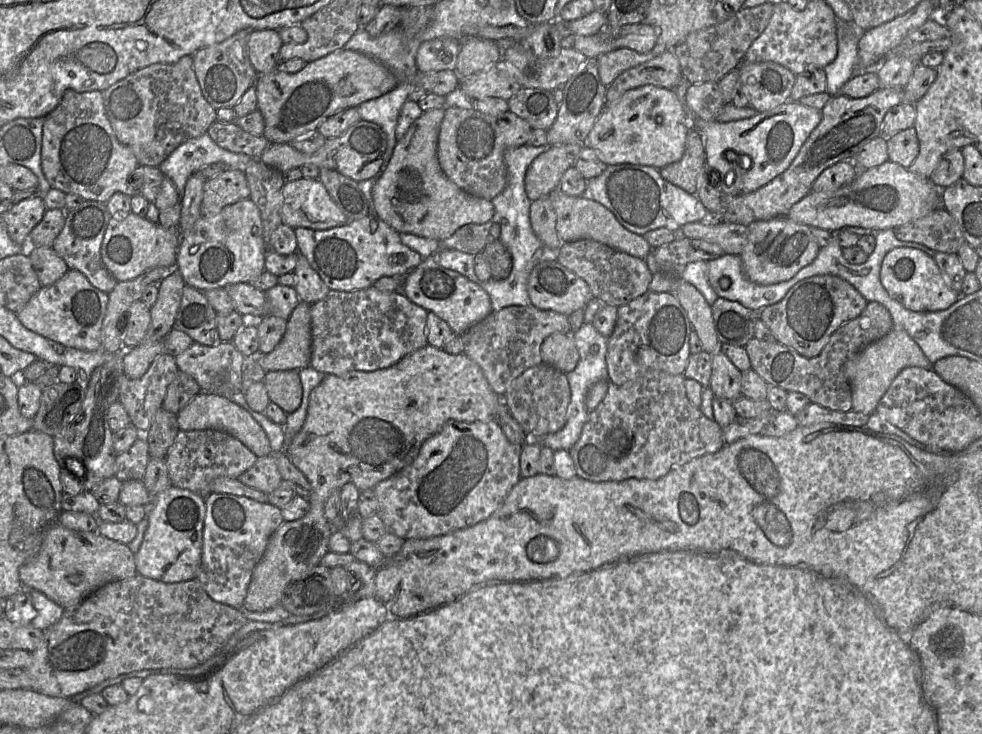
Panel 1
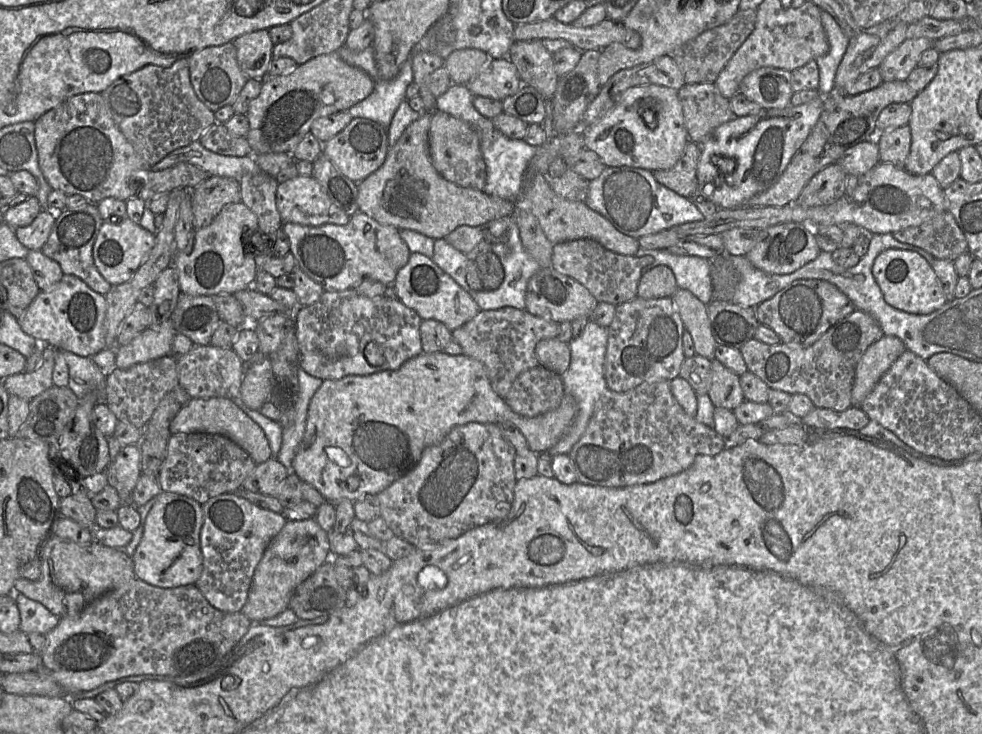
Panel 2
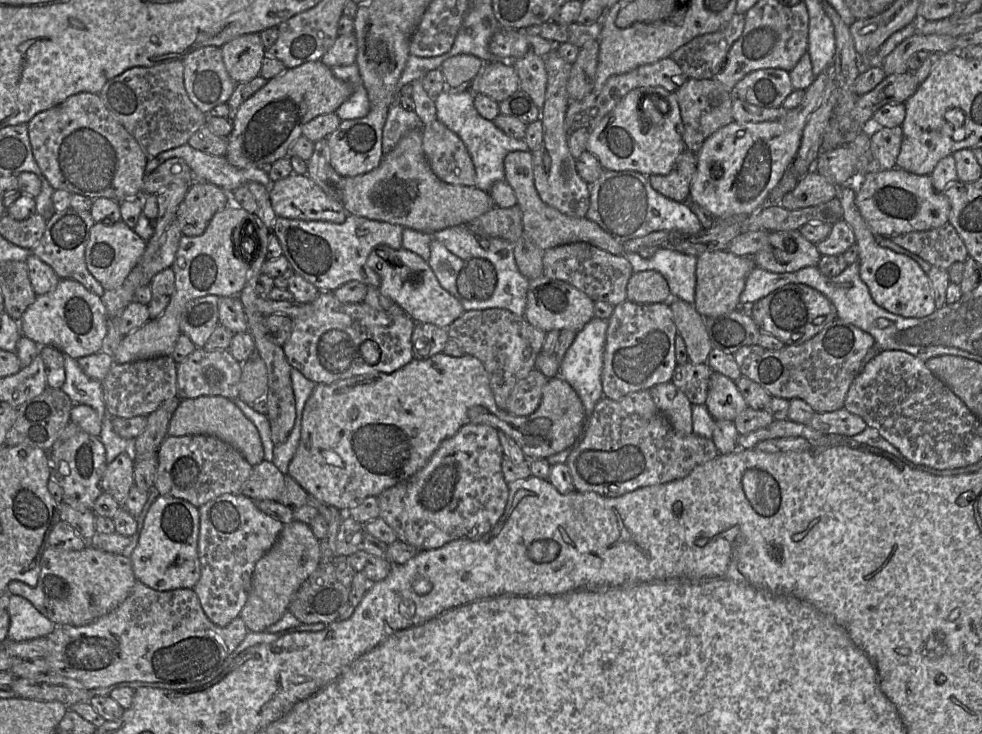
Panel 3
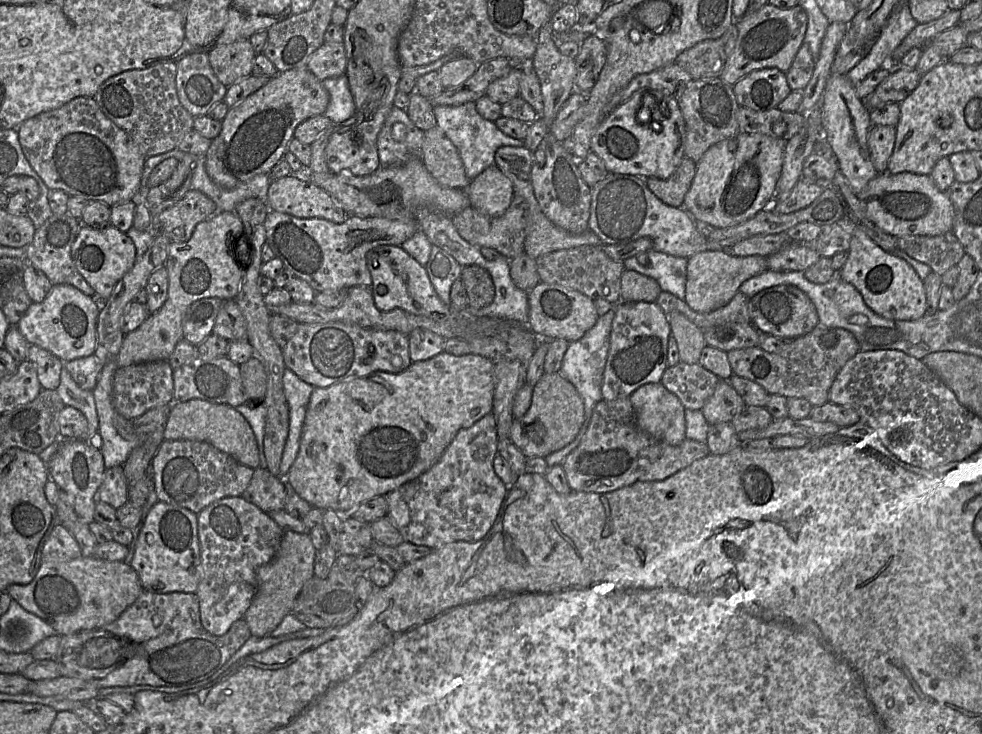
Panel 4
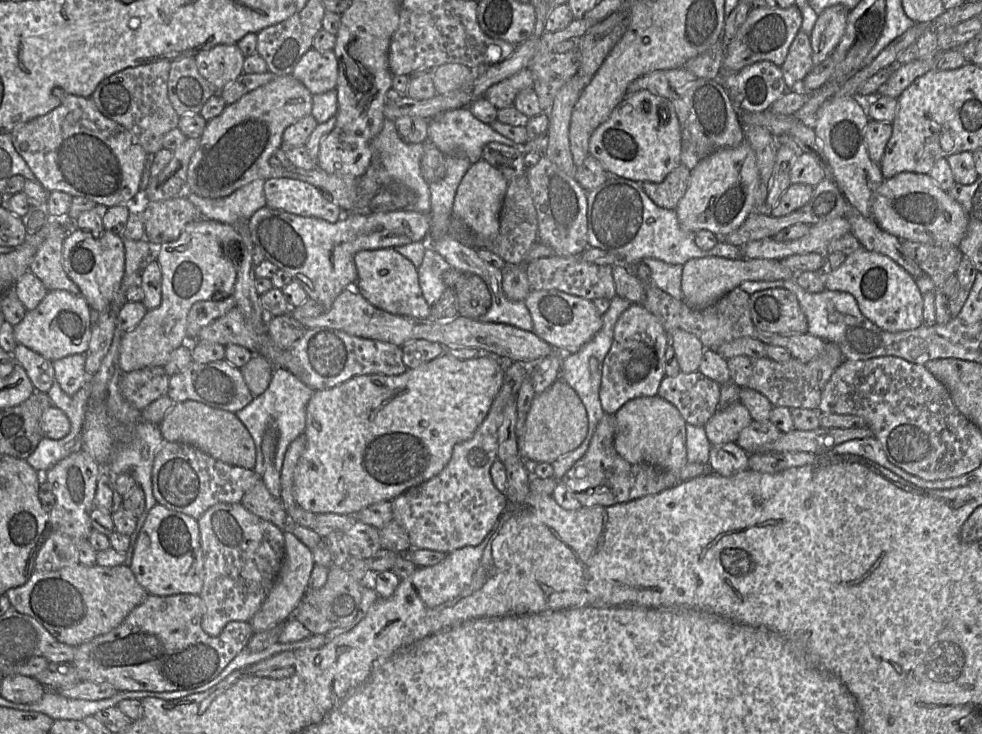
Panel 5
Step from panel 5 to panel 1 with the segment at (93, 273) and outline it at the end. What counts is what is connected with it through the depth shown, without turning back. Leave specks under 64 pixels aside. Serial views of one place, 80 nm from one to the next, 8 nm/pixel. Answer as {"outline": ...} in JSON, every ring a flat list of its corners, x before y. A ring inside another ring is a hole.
{"outline":[[129,212,123,220,111,217,101,245,101,258,115,279,122,282,157,267,176,269,179,245,179,226,165,228,146,217]]}

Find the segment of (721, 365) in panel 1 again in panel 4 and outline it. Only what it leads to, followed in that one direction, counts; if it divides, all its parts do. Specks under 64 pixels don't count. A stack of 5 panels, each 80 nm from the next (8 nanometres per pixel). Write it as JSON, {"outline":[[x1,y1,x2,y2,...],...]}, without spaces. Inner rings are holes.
{"outline":[[721,380,701,411,708,424,713,426,731,423,735,417,744,412,746,407,744,400,729,381]]}

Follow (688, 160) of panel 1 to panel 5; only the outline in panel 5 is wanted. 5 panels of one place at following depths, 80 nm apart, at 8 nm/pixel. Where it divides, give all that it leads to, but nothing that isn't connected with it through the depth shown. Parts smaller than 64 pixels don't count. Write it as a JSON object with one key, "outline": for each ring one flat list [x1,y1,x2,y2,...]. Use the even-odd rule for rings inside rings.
{"outline":[[682,163,660,183,645,181,643,190,659,207,675,210,689,187,692,171]]}

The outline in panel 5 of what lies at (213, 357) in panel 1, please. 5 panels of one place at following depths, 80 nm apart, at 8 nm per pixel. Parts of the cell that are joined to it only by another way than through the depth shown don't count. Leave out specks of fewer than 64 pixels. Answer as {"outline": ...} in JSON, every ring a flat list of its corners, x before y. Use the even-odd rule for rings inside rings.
{"outline":[[226,359,210,363,192,361,184,370,170,377,167,395,174,403,194,400,233,413,246,407,254,398,241,369]]}

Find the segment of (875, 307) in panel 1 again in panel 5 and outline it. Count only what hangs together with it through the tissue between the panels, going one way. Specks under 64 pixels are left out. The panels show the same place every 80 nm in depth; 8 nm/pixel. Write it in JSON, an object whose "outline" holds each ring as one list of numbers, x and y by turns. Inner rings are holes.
{"outline":[[825,341,823,351,806,363,793,357,787,362,776,362,768,357,751,358,742,355,729,358,727,364,733,383,740,388,747,387,760,392,773,406,818,410,825,385,844,361,839,346]]}

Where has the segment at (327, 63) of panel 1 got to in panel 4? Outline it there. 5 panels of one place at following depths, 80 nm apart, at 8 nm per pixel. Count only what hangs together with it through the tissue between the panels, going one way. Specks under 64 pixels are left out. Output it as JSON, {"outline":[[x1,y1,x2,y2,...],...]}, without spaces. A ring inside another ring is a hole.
{"outline":[[306,65,278,73,260,89,229,108,221,120,221,132,211,140,204,156,208,175,218,186,231,189,258,174,269,174,284,158,297,126,310,117,323,115,329,101,330,95,323,81]]}

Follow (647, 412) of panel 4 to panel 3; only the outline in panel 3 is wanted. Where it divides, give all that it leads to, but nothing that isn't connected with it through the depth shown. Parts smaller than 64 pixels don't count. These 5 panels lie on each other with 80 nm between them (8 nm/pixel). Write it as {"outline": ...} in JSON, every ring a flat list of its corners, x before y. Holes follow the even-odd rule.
{"outline":[[671,381,649,389,652,399,675,432,689,435,692,429,692,404]]}

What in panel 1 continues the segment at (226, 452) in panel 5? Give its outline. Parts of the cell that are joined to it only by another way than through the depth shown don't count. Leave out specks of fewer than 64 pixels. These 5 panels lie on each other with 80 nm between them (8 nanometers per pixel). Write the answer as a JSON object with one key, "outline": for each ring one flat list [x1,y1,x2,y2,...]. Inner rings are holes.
{"outline":[[200,392,177,413,179,430,214,429,226,432,237,438,257,457,272,454,269,439,263,428,241,406,225,396]]}

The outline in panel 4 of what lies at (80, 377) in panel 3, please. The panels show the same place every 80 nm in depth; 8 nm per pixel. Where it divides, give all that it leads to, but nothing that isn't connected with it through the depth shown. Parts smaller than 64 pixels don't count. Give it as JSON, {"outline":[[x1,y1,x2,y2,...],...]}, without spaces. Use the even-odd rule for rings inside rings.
{"outline":[[65,363,61,370,60,383,56,392,66,406,76,408,85,415,88,421,88,439,86,441,97,441,99,418,93,392,80,388,65,368]]}

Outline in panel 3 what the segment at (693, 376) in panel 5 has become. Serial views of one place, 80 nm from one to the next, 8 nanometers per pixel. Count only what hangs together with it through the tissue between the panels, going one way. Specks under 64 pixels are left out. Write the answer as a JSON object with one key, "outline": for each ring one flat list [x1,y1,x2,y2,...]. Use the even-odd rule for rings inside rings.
{"outline":[[688,361,676,366,671,382,687,396,692,405,705,404,712,372,707,363,693,364]]}

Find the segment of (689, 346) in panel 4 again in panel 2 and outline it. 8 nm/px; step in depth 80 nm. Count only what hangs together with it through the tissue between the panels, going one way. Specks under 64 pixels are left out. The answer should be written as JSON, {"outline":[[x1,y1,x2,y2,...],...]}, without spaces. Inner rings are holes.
{"outline":[[680,288,671,298,673,298,685,330,692,336,695,354,712,360,717,344,712,335,707,305,690,291]]}

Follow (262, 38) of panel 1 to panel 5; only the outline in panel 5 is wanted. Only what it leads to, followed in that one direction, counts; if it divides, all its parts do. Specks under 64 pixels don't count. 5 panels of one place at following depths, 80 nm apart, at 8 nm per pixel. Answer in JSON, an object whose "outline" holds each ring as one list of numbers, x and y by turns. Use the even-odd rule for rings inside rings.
{"outline":[[220,44,199,51,194,57,199,73,216,90,222,90,243,74,245,56,237,44]]}

